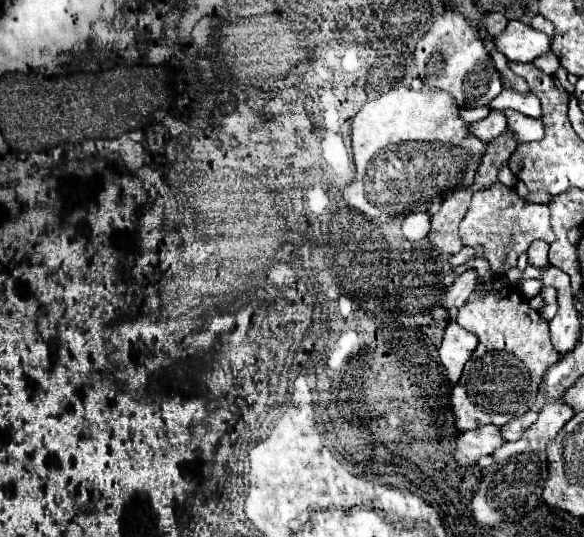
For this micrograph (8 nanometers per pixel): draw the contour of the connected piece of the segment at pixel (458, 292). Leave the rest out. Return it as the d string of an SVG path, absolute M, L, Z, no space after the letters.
M468 269L466 273L462 273L446 291L442 307L446 310L460 309L468 300L472 292L476 289L476 271Z

